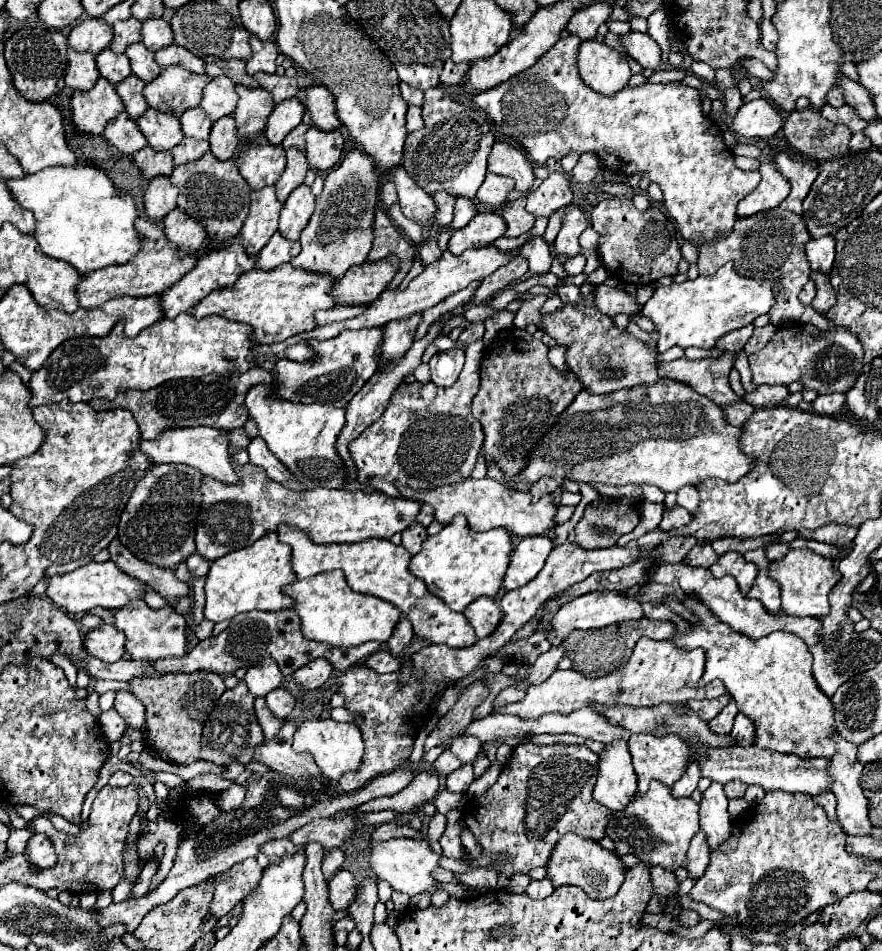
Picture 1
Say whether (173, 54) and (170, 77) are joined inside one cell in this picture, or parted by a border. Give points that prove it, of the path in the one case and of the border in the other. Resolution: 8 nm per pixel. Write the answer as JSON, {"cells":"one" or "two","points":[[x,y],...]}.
{"cells":"two","points":[[163,68],[171,66],[180,66],[186,69],[186,71],[190,71],[190,73],[205,74]]}

